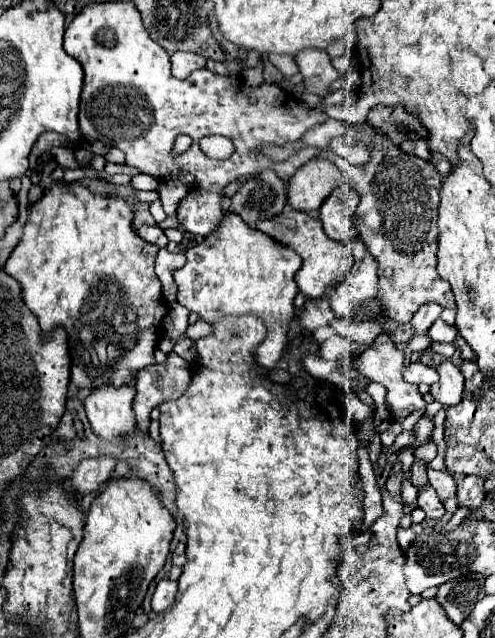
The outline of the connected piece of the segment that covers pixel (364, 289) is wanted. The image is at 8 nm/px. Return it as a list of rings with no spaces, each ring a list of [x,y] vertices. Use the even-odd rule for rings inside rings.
[[[355,237],[349,247],[355,263],[345,281],[337,285],[337,295],[329,299],[333,313],[339,317],[361,315],[363,309],[359,305],[377,295],[377,261],[373,261],[373,255],[359,237]]]

